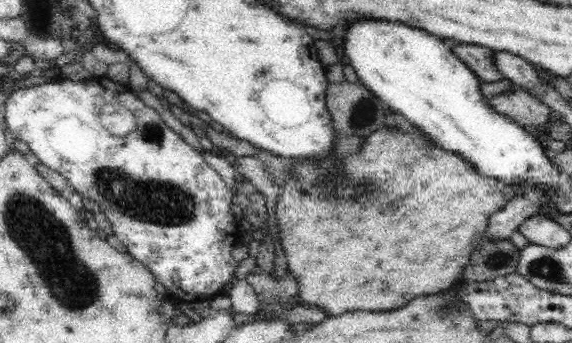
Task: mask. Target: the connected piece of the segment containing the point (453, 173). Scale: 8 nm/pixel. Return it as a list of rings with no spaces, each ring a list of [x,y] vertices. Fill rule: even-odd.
[[[386,126],[368,135],[361,146],[360,153],[341,161],[349,177],[357,177],[357,181],[369,185],[369,193],[359,201],[325,201],[321,189],[317,189],[321,181],[317,169],[313,163],[303,163],[292,166],[303,191],[301,197],[287,199],[289,203],[281,199],[275,207],[281,247],[287,255],[289,273],[297,279],[299,300],[310,308],[321,309],[327,316],[351,311],[392,312],[411,303],[415,297],[450,290],[453,281],[460,278],[472,251],[483,239],[489,216],[518,196],[514,185],[478,176],[462,157],[437,148],[417,127],[413,132],[404,133],[397,127]],[[417,132],[425,138],[435,157],[427,156]]]

